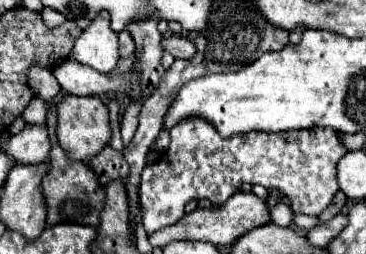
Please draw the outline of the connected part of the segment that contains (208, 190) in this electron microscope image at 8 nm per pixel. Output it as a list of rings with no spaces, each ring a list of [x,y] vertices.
[[[182,120],[170,130],[172,142],[168,148],[168,160],[158,160],[152,166],[142,170],[140,180],[140,202],[144,208],[144,228],[146,232],[156,232],[160,228],[176,224],[184,216],[184,206],[188,200],[208,198],[212,204],[226,202],[234,192],[238,192],[240,182],[262,184],[266,188],[278,188],[284,192],[292,204],[296,214],[310,214],[320,216],[324,212],[334,194],[340,190],[336,180],[336,164],[348,152],[342,144],[338,132],[332,128],[316,128],[306,132],[246,132],[246,136],[232,136],[230,140],[222,140],[206,120]]]

